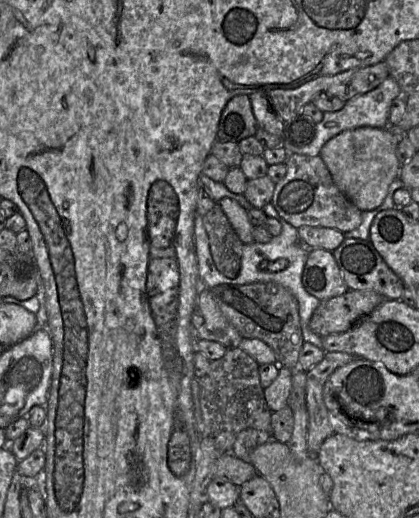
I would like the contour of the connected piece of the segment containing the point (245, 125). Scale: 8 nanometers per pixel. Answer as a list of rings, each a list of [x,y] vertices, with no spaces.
[[[241,94],[231,98],[224,107],[217,131],[217,140],[239,142],[255,136],[258,125],[254,117],[248,95]]]

